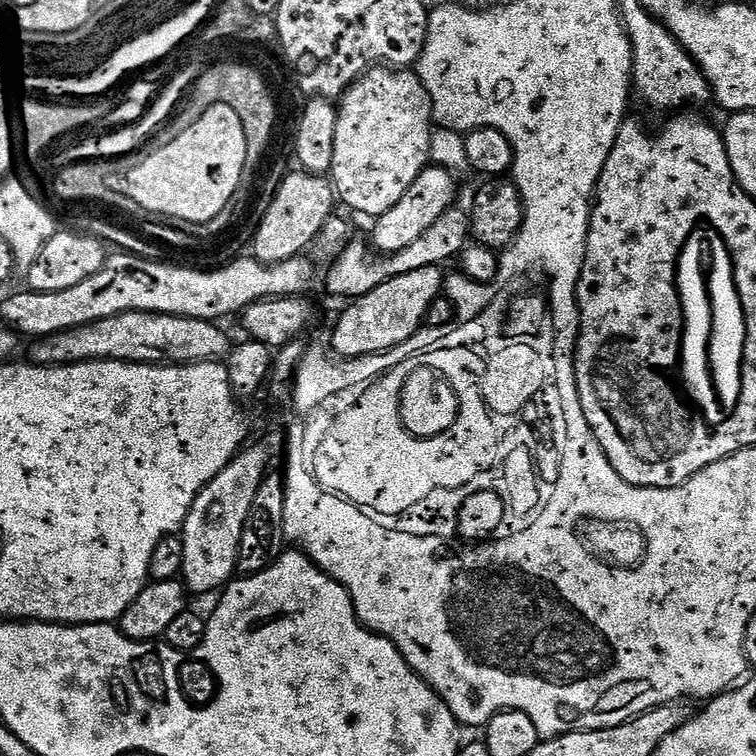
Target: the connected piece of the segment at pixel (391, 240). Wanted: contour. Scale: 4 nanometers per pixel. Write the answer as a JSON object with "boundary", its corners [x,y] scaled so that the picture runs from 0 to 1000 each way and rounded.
{"boundary":[[[567,220],[558,230],[553,230],[553,235],[548,235],[548,246],[532,257],[532,267],[511,278],[511,283],[496,287],[493,296],[497,298],[492,302],[491,317],[496,332],[517,336],[537,331],[542,320],[553,320],[553,315],[558,315],[558,310],[563,310],[563,304],[569,304],[569,299],[574,299],[574,294],[579,294],[579,288],[585,288],[585,283],[590,283],[590,278],[604,269],[602,237],[604,234],[597,226],[575,220]]]}

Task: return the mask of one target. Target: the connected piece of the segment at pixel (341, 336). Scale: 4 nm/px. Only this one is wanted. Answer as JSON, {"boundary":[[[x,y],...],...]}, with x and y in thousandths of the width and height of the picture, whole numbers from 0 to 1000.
{"boundary":[[[581,353],[542,357],[542,362],[526,362],[484,390],[470,393],[439,439],[438,464],[450,474],[495,471],[541,450],[565,425],[569,405],[587,386],[590,365],[582,360]]]}

